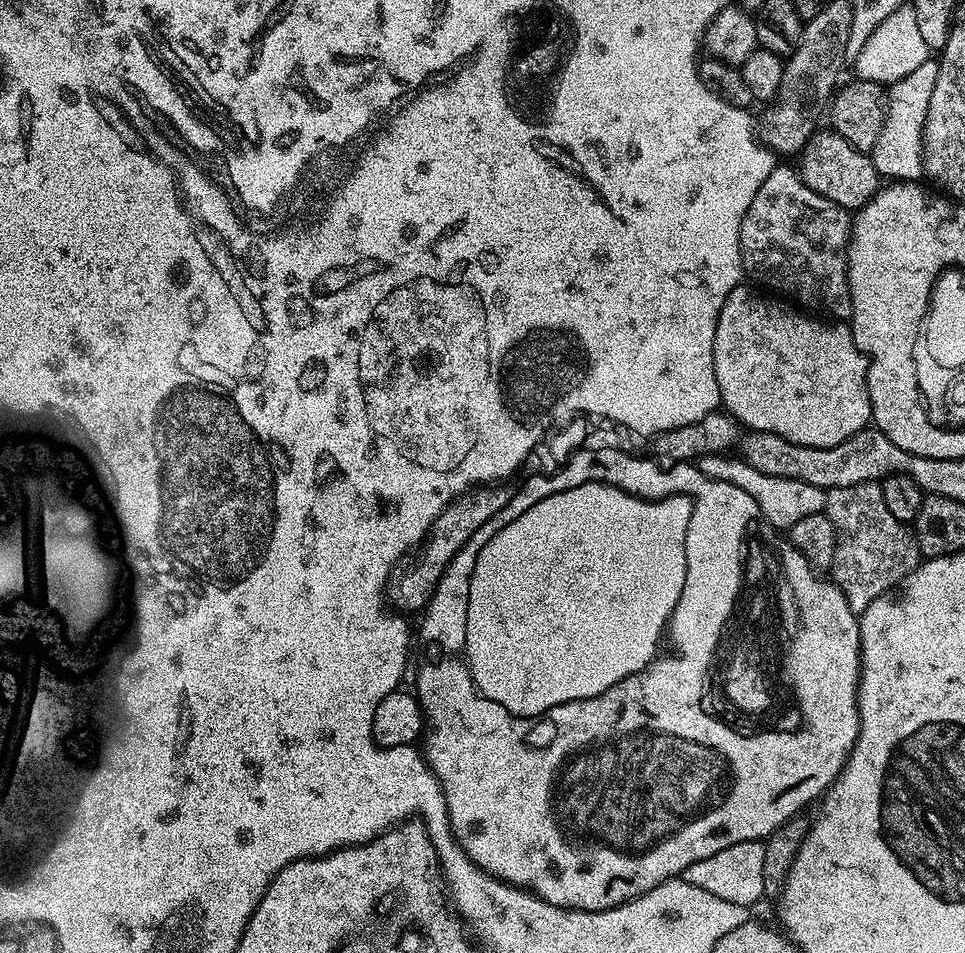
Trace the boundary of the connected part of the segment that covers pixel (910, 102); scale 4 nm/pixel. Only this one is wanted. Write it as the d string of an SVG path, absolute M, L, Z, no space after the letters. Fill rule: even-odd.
M929 58L922 62L922 66L918 66L918 70L906 74L906 78L894 82L887 89L888 113L884 119L882 134L878 134L878 142L874 142L870 153L881 178L892 182L916 182L925 175L924 127L930 110L930 94L934 94L934 82L937 78L938 63Z

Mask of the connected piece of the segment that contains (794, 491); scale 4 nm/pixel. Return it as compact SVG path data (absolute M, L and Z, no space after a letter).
M724 454L716 457L714 460L707 460L704 456L704 464L700 463L698 460L695 461L696 469L700 471L704 468L702 474L707 472L712 472L710 475L711 480L715 480L718 476L724 476L722 482L730 482L736 480L734 486L738 486L738 490L744 490L748 488L749 492L752 492L750 498L754 498L754 502L758 506L758 510L762 510L762 514L767 518L769 524L777 530L787 530L794 526L794 522L799 522L802 518L806 518L806 514L818 514L819 512L824 512L824 507L828 501L828 494L825 489L819 488L818 486L810 486L806 482L798 482L794 478L778 478L775 480L764 480L766 474L762 474L754 468L754 466L748 464L748 461L743 459L739 464L724 464Z

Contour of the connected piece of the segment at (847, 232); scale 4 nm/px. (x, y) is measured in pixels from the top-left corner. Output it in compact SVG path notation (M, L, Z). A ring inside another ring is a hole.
M784 162L777 163L776 167L770 170L766 182L758 186L758 194L754 194L754 202L750 202L750 210L746 210L746 218L742 218L740 257L744 276L747 279L757 280L761 284L759 285L761 289L769 288L764 290L777 297L787 298L793 305L817 317L831 318L836 322L851 321L848 242L852 238L852 222L853 217L849 209L840 208L834 202L830 202L830 198L822 198L822 194L810 190L810 186L806 186L806 182L793 165L791 168Z

